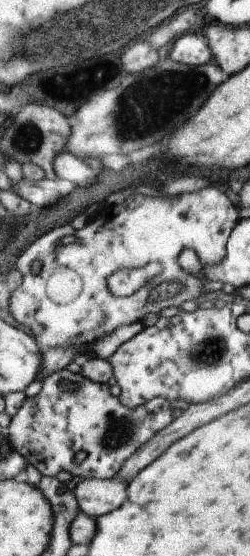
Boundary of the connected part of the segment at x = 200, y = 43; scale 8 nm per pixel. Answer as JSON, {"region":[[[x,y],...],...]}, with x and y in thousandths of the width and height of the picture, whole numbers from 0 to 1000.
{"region":[[[744,59],[688,74],[676,101],[704,113],[800,119],[856,108],[824,65]]]}

